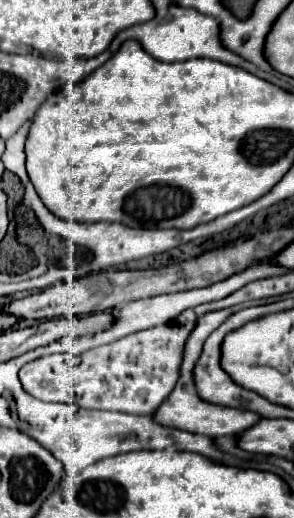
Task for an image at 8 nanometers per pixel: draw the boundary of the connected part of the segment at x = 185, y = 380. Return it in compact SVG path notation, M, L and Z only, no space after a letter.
M232 306L220 312L210 312L208 316L200 318L200 324L196 326L196 332L192 332L192 336L188 338L188 348L184 354L184 364L180 368L180 380L172 392L172 396L168 398L168 404L164 404L164 408L160 408L160 412L156 412L156 420L160 420L160 424L168 424L170 428L180 428L180 430L188 430L188 432L200 432L204 436L212 436L212 438L220 438L220 436L238 436L244 430L252 428L258 420L260 414L250 412L250 410L238 410L238 408L228 408L228 406L220 406L220 404L212 404L206 402L198 396L196 384L194 384L194 368L196 368L196 360L202 354L202 346L204 340L224 322L228 320L228 316L232 316L234 312L242 310L242 306Z

